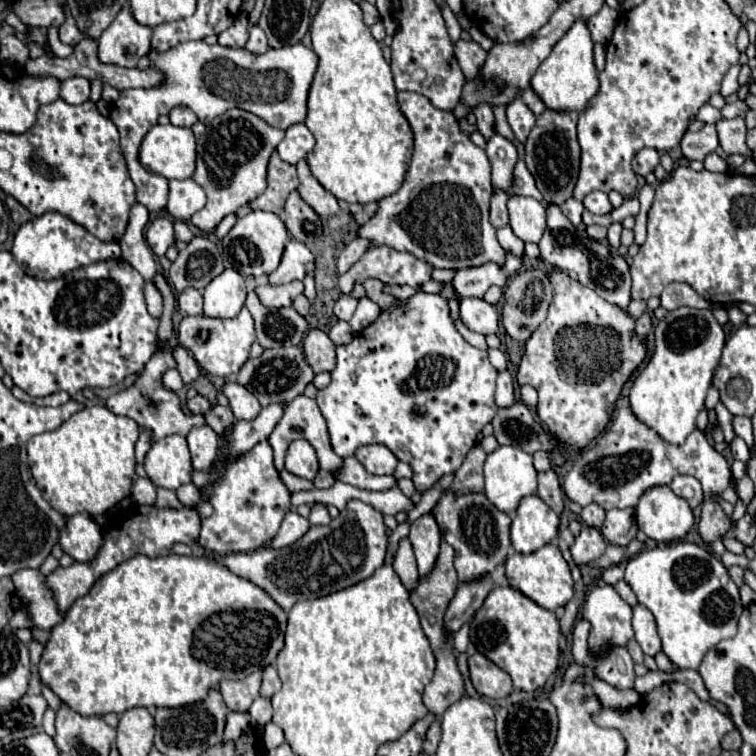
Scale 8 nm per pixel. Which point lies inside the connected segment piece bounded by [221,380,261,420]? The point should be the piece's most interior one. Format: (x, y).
(243, 403)

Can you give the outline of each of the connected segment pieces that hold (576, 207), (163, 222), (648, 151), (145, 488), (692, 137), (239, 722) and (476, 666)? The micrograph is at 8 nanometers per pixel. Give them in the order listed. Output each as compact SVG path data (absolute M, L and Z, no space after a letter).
M569 198L567 202L563 202L561 204L561 210L563 210L563 214L577 226L579 222L581 222L581 214L583 214L583 204L579 202L579 200L575 200L575 198Z
M155 218L147 232L145 232L145 240L149 244L149 248L157 254L157 256L163 256L165 250L175 242L175 236L173 236L173 222L167 220L167 218Z
M643 148L635 160L633 160L633 170L639 176L647 176L649 172L653 172L659 166L659 152L653 148Z
M135 478L131 488L131 498L137 504L155 504L155 486L149 478Z
M707 124L697 134L685 134L681 140L681 150L687 160L703 160L707 154L715 152L717 146L719 146L719 140L713 124Z
M229 714L227 716L227 724L225 724L225 732L223 732L223 744L237 740L247 728L251 728L251 716L249 714Z
M479 652L469 658L469 672L475 690L487 698L505 698L513 690L509 674L505 674Z

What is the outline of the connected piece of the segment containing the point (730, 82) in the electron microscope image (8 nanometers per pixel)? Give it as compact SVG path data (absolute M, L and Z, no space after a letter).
M739 64L737 66L731 66L723 78L723 86L721 86L721 94L723 96L729 96L733 94L737 88L739 88L739 82L737 82L737 76L739 76Z

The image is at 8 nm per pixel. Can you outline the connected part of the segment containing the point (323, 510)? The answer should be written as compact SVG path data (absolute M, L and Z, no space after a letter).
M315 502L311 506L311 514L309 514L309 522L313 526L325 526L331 522L331 516L329 516L329 510L327 510L327 504L321 504L321 502Z

